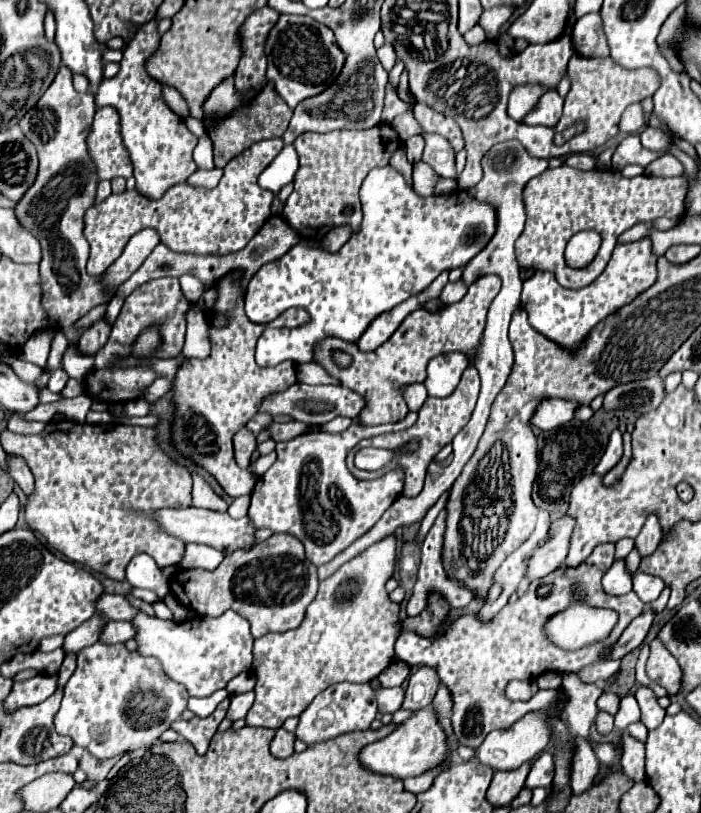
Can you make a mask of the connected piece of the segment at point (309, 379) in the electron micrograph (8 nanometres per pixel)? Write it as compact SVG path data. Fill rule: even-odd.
M309 363L309 365L299 365L299 369L297 369L297 379L299 379L301 383L307 383L307 385L329 385L329 383L341 385L339 379L331 377L321 365L313 365L313 363Z

